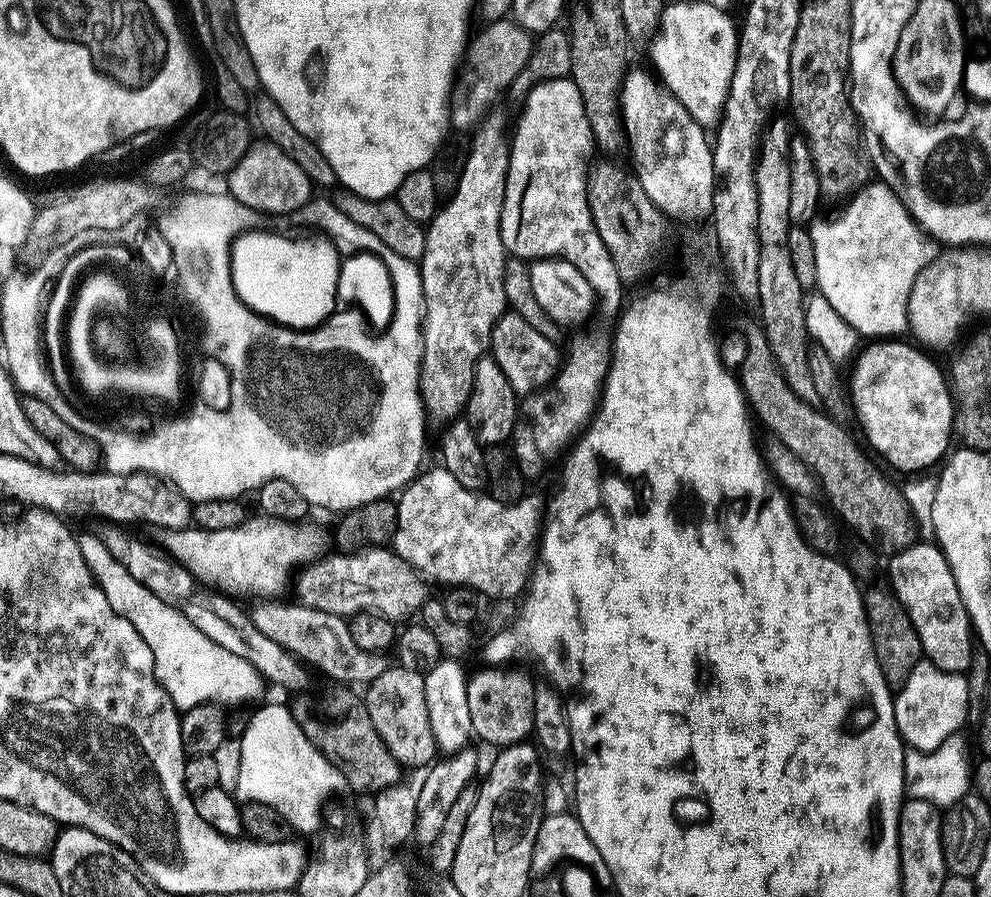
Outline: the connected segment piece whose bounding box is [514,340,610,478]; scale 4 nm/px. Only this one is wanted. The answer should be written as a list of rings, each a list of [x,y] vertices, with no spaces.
[[[576,340],[572,352],[573,356],[563,361],[549,387],[525,395],[519,401],[514,451],[525,477],[538,475],[560,451],[563,453],[577,439],[575,436],[587,429],[598,411],[602,389],[610,372],[609,341],[607,344],[604,340]]]

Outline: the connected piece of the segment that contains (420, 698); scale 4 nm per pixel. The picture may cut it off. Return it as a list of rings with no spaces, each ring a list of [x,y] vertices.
[[[389,666],[376,680],[367,685],[366,703],[370,722],[378,732],[386,750],[405,769],[420,768],[433,763],[436,752],[436,736],[432,733],[432,720],[428,717],[430,693],[421,673],[399,666]]]

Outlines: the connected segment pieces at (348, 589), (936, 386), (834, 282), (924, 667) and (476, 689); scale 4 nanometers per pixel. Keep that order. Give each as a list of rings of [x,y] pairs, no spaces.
[[[383,547],[341,553],[326,560],[319,559],[299,577],[301,580],[297,581],[296,587],[304,604],[343,618],[358,611],[373,610],[392,622],[398,622],[408,614],[415,615],[423,607],[428,598],[427,581],[393,551]]]
[[[892,344],[888,348],[872,348],[868,356],[857,355],[854,362],[850,404],[855,415],[860,415],[860,424],[869,442],[894,467],[909,474],[919,473],[919,468],[933,467],[940,448],[944,448],[944,436],[948,436],[948,396],[944,396],[944,388],[940,388],[939,376],[932,372],[932,365],[906,348],[892,348]]]
[[[872,182],[847,201],[844,213],[829,224],[811,225],[812,256],[816,259],[816,280],[820,283],[819,293],[846,321],[854,333],[864,338],[875,338],[883,333],[898,334],[905,319],[907,291],[912,272],[921,261],[920,241],[922,234],[918,226],[908,225],[904,218],[904,201],[897,191],[883,182]]]
[[[921,662],[914,666],[914,674],[906,678],[906,686],[895,693],[896,730],[909,749],[929,752],[946,742],[946,738],[961,731],[970,712],[966,675],[947,672],[938,666]]]
[[[488,666],[468,680],[468,705],[471,731],[477,732],[488,744],[507,746],[527,741],[533,735],[535,722],[535,683],[524,672]]]

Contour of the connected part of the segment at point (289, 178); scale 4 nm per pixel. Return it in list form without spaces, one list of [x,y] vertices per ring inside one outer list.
[[[267,142],[253,143],[227,173],[226,180],[232,199],[245,209],[253,208],[256,212],[292,214],[314,196],[314,185],[302,166],[298,166],[298,162],[294,162],[294,158],[287,156],[278,146]]]

